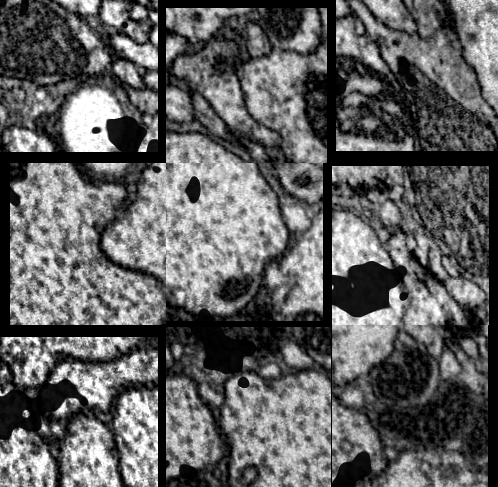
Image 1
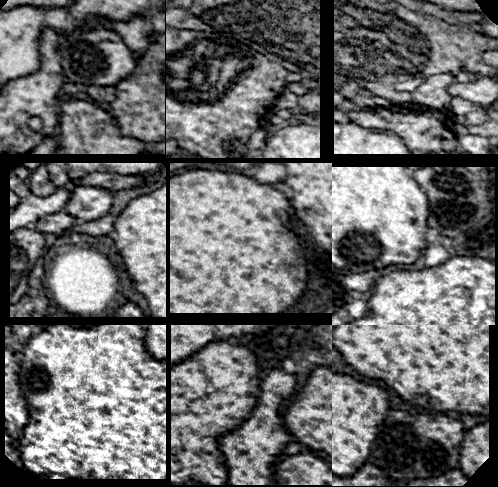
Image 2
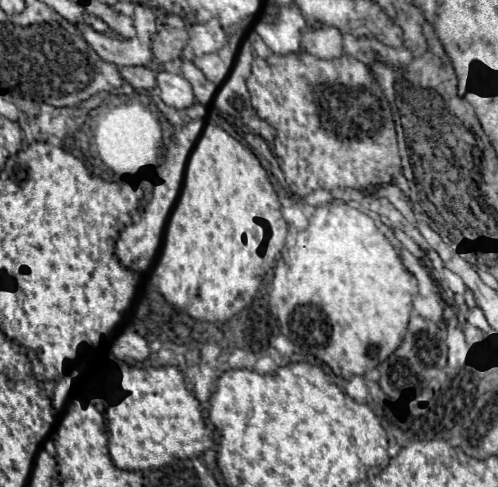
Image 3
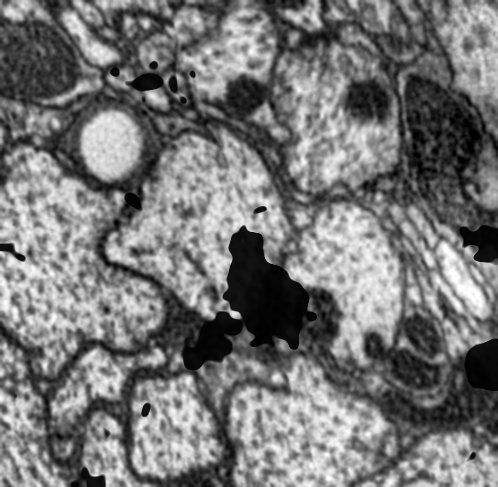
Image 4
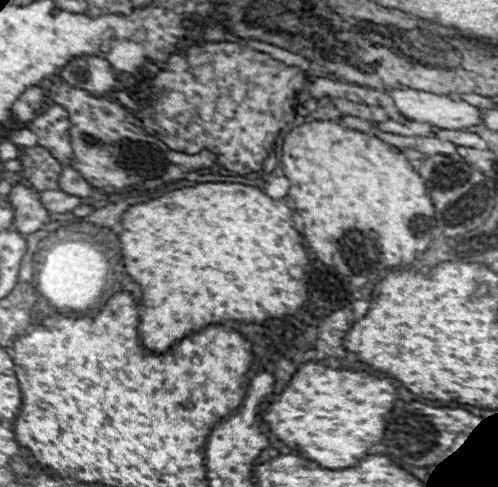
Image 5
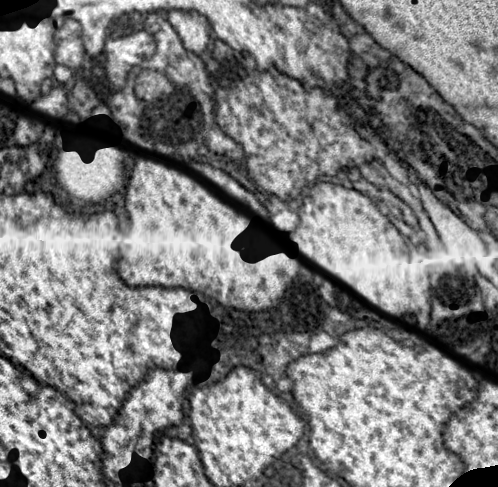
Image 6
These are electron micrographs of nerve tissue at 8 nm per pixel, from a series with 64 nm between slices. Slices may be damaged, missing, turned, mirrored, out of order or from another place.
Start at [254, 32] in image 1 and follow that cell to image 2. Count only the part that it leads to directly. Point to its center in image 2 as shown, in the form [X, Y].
[107, 94]

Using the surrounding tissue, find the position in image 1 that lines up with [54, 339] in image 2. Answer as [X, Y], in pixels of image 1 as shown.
[34, 143]

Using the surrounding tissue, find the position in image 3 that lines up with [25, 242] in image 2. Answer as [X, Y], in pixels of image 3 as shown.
[106, 72]

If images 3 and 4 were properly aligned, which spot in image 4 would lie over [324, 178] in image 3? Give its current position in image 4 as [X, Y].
[328, 176]

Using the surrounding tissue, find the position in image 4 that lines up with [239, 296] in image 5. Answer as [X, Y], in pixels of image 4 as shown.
[192, 277]

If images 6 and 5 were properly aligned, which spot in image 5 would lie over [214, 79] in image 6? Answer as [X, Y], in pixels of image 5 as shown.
[142, 110]

